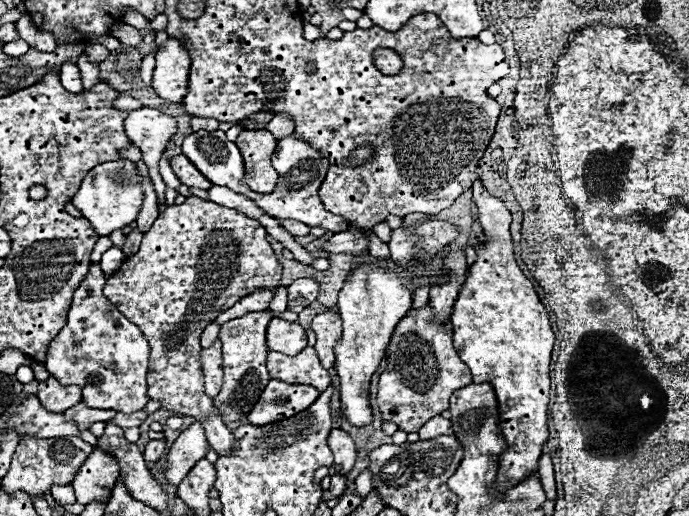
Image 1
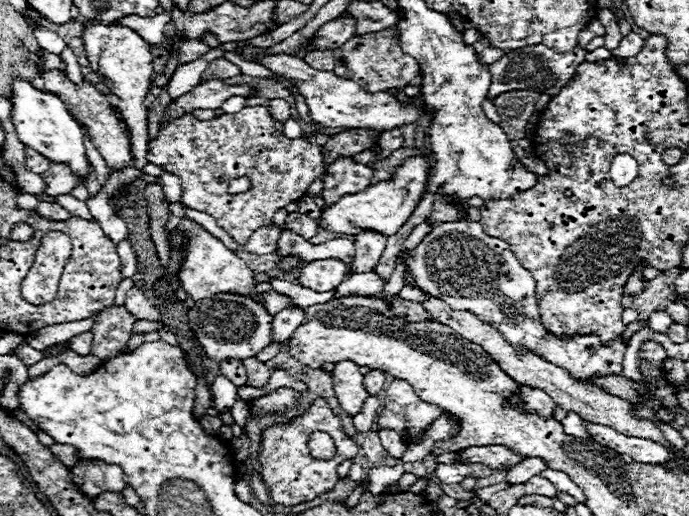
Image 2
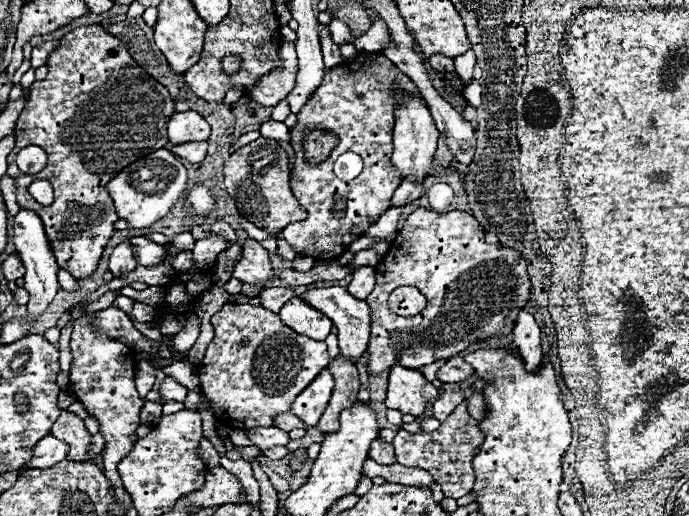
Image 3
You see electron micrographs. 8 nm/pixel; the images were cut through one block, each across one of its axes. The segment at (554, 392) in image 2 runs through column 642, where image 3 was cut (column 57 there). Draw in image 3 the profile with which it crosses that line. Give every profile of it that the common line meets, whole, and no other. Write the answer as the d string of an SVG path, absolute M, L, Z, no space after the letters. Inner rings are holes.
M62 410L60 418L52 426L52 434L58 436L58 440L66 440L66 444L70 446L68 460L74 462L92 460L88 458L88 450L92 446L92 434L86 430L82 418L78 418L76 414Z

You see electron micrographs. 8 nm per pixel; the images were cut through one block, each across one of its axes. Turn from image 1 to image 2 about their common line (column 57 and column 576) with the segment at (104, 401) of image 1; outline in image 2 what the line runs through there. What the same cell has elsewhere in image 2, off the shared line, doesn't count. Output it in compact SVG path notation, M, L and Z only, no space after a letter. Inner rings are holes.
M456 220L442 222L434 226L430 234L414 248L414 258L408 262L416 284L444 300L452 310L470 310L500 328L500 334L510 344L530 350L538 356L544 356L552 364L560 364L566 372L578 380L590 380L592 376L622 374L622 358L626 344L622 338L614 340L610 346L604 346L598 336L572 336L572 338L554 338L540 322L536 286L528 270L522 268L508 242L488 236L478 222Z

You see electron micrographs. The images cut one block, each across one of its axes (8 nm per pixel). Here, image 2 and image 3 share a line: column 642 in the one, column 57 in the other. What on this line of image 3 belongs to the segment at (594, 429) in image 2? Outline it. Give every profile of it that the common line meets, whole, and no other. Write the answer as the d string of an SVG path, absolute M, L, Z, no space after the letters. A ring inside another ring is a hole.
M44 436L36 446L34 446L34 452L32 452L32 458L28 460L28 468L38 468L38 470L46 470L46 468L52 468L54 464L62 462L68 454L68 446L54 438L54 436Z

